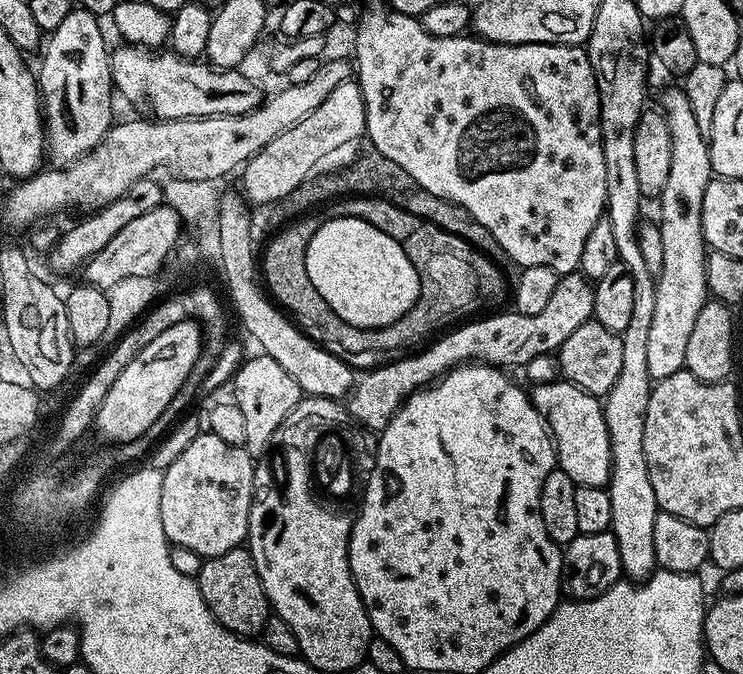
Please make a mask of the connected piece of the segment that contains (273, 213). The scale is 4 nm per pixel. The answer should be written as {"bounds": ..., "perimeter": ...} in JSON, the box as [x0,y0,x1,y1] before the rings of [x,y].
{"bounds":[267,147,505,262],"perimeter":[[[369,147],[367,151],[362,153],[357,160],[350,161],[345,168],[336,168],[333,172],[317,171],[309,175],[307,180],[294,186],[294,190],[290,190],[286,198],[275,201],[267,209],[267,212],[269,211],[268,224],[272,230],[283,228],[285,224],[311,213],[317,206],[330,200],[347,198],[351,195],[379,196],[381,200],[389,200],[394,206],[414,214],[425,224],[433,224],[450,234],[460,236],[463,240],[467,240],[473,248],[480,249],[485,256],[490,256],[497,262],[505,259],[502,246],[498,246],[494,234],[490,234],[490,230],[486,230],[486,226],[478,223],[465,208],[442,199],[438,194],[430,194],[426,186],[418,186],[418,182],[414,182],[414,178],[410,178],[410,174],[406,174],[406,170],[398,166],[398,162],[390,162],[390,158],[382,155],[377,148]]]}

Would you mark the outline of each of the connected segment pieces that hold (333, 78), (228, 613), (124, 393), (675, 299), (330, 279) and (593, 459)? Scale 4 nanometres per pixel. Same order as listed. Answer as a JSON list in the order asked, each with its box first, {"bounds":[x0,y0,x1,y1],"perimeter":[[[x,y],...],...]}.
[{"bounds":[4,60,354,230],"perimeter":[[[324,60],[318,66],[318,71],[309,78],[307,82],[298,82],[297,84],[285,83],[283,85],[284,89],[281,92],[276,92],[272,97],[265,99],[261,104],[259,104],[254,110],[250,110],[246,114],[238,114],[237,116],[203,116],[197,120],[155,120],[152,118],[139,118],[132,122],[127,122],[123,124],[113,124],[109,128],[108,132],[102,138],[102,142],[98,142],[98,146],[94,146],[94,150],[90,150],[86,153],[85,156],[80,156],[78,159],[73,160],[71,164],[65,164],[63,166],[51,166],[52,168],[45,167],[43,170],[36,173],[35,176],[30,176],[19,181],[20,184],[12,192],[12,197],[8,200],[8,205],[4,208],[4,220],[12,228],[25,228],[25,230],[31,229],[33,226],[47,221],[49,218],[52,218],[52,215],[55,212],[64,212],[67,208],[81,208],[81,213],[91,214],[97,212],[100,208],[105,208],[110,202],[114,202],[118,198],[122,198],[122,194],[126,194],[130,190],[130,186],[134,186],[134,182],[143,180],[145,178],[151,177],[153,174],[160,174],[156,172],[164,171],[169,177],[175,179],[204,179],[204,180],[213,180],[215,182],[222,181],[223,176],[228,176],[232,171],[243,169],[244,165],[247,164],[250,158],[254,158],[259,152],[264,149],[270,142],[274,142],[274,138],[278,138],[278,134],[282,134],[286,130],[290,130],[290,126],[294,126],[298,122],[302,122],[302,118],[308,117],[308,115],[313,110],[318,110],[318,106],[322,106],[322,102],[331,91],[336,89],[336,87],[341,84],[341,82],[346,82],[353,75],[354,68],[351,63],[348,64],[344,60]]]},{"bounds":[194,547,270,638],"perimeter":[[[247,547],[226,550],[226,554],[207,557],[200,565],[200,572],[194,577],[198,590],[214,618],[235,636],[256,638],[261,635],[270,617],[268,595],[258,578],[254,558]]]},{"bounds":[94,320,202,443],"perimeter":[[[187,320],[170,326],[170,330],[162,330],[162,334],[158,334],[158,338],[154,338],[154,342],[146,346],[146,350],[137,354],[126,365],[126,370],[122,370],[122,374],[114,378],[114,386],[110,386],[110,394],[106,394],[106,398],[102,398],[102,406],[98,406],[94,428],[95,431],[100,431],[101,441],[129,443],[132,439],[145,434],[146,430],[157,421],[162,410],[169,406],[170,400],[182,390],[190,370],[194,368],[194,362],[198,360],[201,343],[202,333],[199,324],[195,320]]]},{"bounds":[646,87,714,381],"perimeter":[[[679,87],[668,88],[661,94],[658,108],[670,126],[672,154],[670,179],[666,182],[666,190],[662,190],[658,197],[662,270],[655,277],[654,318],[650,325],[650,343],[646,346],[646,370],[650,370],[653,381],[670,378],[670,374],[684,368],[686,345],[690,342],[698,310],[702,310],[702,306],[710,299],[706,278],[710,249],[704,243],[702,198],[706,198],[706,186],[714,178],[708,141],[702,130],[698,130],[698,118],[694,118],[694,106],[690,106],[690,98],[686,98]]]},{"bounds":[304,218,420,328],"perimeter":[[[334,218],[320,223],[313,236],[308,237],[308,245],[304,251],[306,274],[310,274],[310,282],[318,294],[350,326],[359,328],[384,328],[398,318],[402,318],[416,305],[420,293],[420,279],[406,254],[404,246],[390,234],[382,234],[378,226],[370,226],[370,222],[362,222],[362,218]]]},{"bounds":[531,378,612,486],"perimeter":[[[555,378],[549,384],[540,384],[531,389],[532,405],[543,416],[556,446],[558,467],[570,474],[577,486],[607,485],[612,476],[612,455],[610,454],[610,430],[606,430],[603,403],[586,390]]]}]

